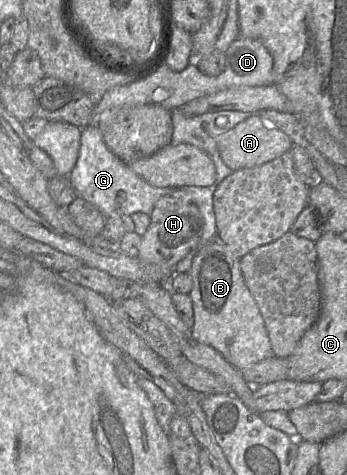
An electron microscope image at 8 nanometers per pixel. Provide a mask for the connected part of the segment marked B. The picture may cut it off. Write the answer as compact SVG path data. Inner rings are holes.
M218 238L201 245L195 253L189 275L193 287L189 293L192 299L194 324L191 332L200 343L212 347L234 368L241 370L270 358L272 354L268 332L251 292L246 286L240 269L240 260Z

